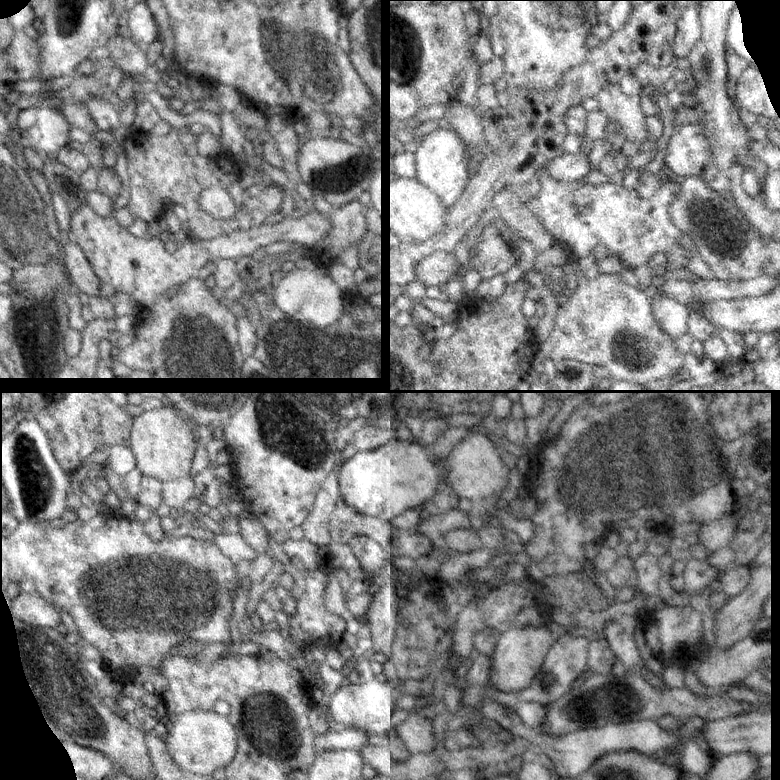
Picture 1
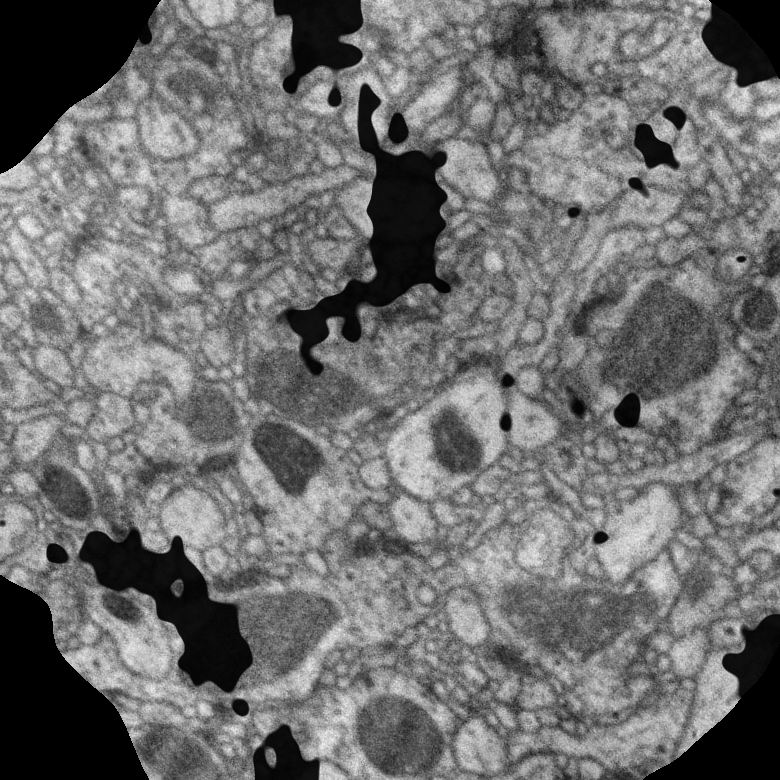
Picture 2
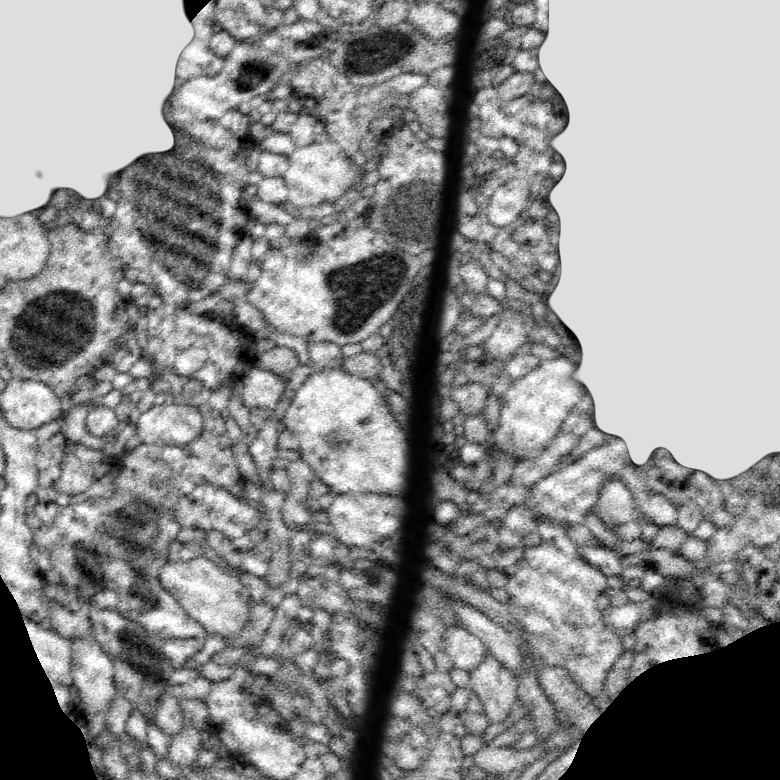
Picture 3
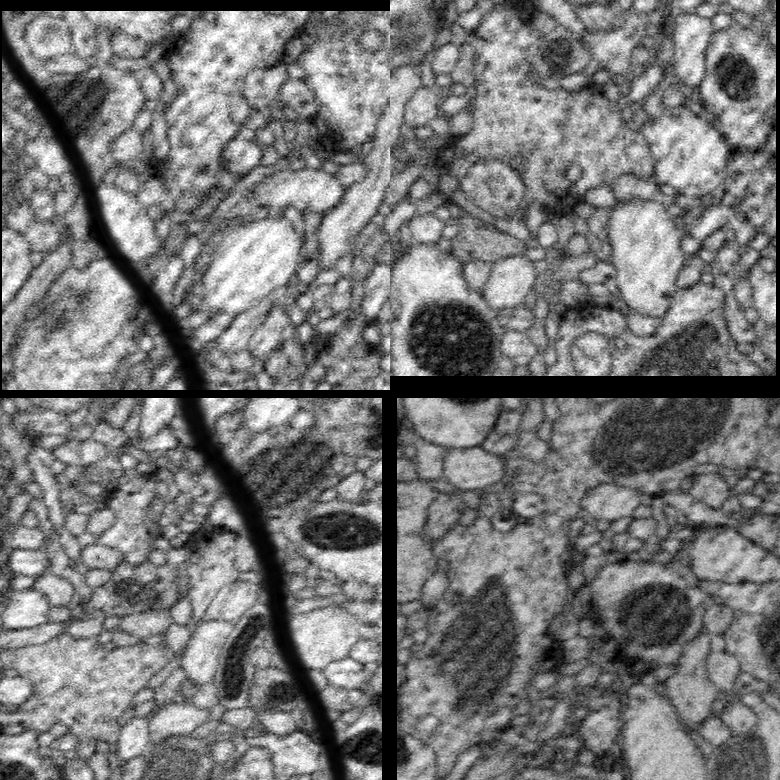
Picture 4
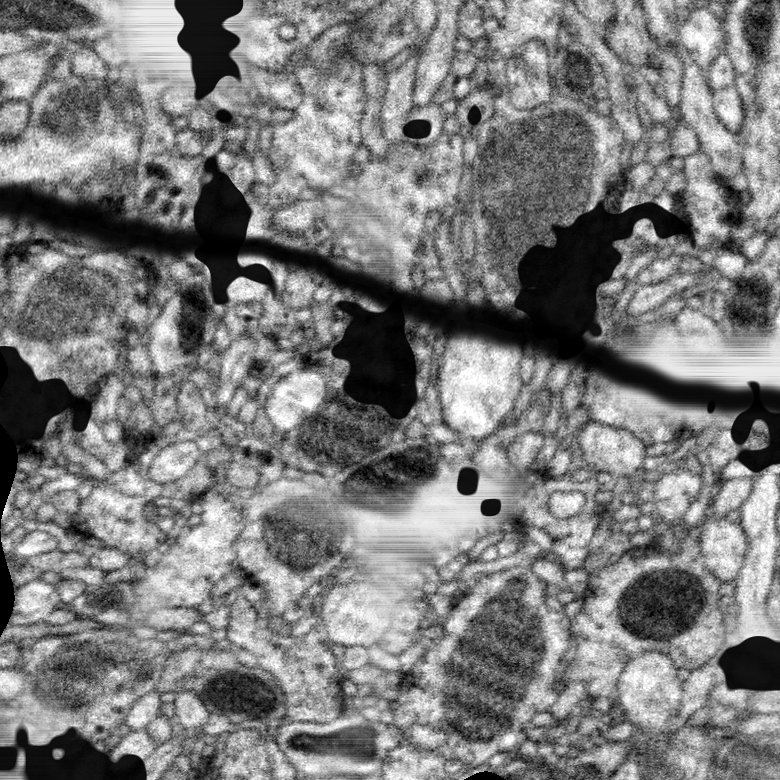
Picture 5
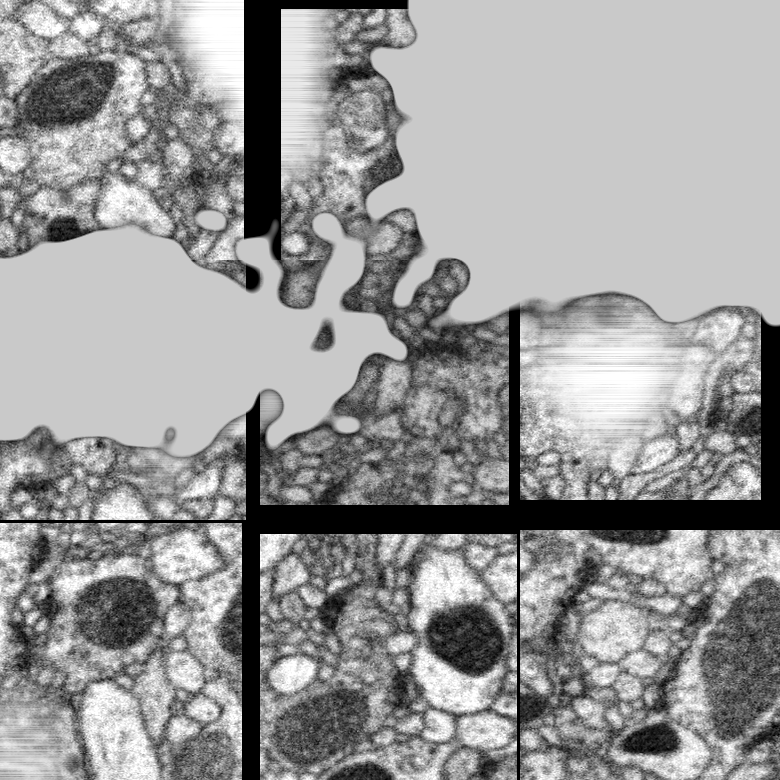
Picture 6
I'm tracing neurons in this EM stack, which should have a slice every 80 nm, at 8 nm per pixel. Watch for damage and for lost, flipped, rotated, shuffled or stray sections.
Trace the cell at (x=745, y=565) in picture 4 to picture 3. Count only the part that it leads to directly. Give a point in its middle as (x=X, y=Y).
(x=28, y=404)

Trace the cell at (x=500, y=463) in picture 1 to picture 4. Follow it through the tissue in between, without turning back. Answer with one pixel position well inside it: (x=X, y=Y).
(x=511, y=279)

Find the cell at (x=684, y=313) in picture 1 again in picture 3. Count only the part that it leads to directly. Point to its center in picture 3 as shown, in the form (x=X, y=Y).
(x=465, y=649)

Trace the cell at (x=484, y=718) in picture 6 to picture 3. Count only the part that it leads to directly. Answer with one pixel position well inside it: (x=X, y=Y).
(x=260, y=387)

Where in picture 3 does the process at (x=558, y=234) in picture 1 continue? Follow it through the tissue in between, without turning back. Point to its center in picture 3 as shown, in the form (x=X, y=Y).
(x=552, y=589)

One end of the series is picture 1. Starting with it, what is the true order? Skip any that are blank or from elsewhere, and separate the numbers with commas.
1, 5, 3, 2, 6, 4

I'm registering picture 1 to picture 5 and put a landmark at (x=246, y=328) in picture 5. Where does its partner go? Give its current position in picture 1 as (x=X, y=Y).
(x=363, y=223)

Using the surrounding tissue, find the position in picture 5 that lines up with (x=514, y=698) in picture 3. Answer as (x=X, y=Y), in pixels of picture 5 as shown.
(x=416, y=64)

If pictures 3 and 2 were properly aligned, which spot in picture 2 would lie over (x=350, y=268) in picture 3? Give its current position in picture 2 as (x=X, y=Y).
(x=280, y=473)

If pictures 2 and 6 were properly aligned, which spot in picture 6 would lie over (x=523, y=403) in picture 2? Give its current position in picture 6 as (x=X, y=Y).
(x=485, y=573)

